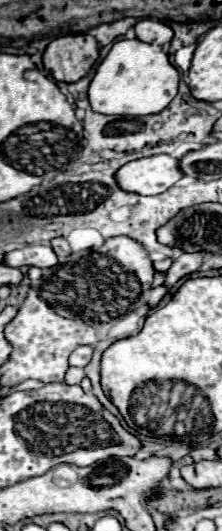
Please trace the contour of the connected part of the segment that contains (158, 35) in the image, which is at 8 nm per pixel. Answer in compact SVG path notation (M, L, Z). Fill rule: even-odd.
M141 19L135 25L135 31L137 31L137 39L145 43L157 43L157 45L167 45L173 37L173 29L155 19Z

